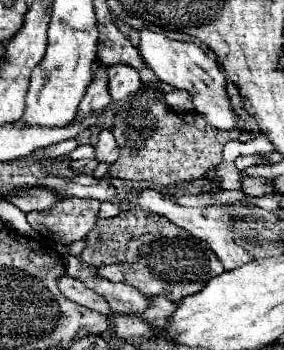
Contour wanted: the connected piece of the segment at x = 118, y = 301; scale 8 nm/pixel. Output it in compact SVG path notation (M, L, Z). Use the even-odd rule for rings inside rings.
M87 276L83 278L83 284L87 284L93 292L103 296L111 308L111 312L117 314L137 314L143 312L149 306L149 298L137 292L137 288L129 284L113 284L101 276Z

